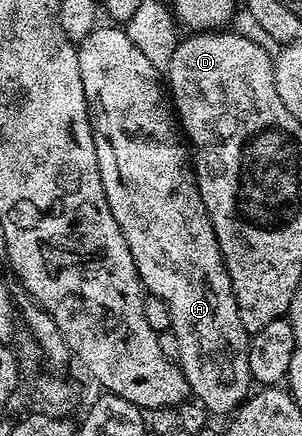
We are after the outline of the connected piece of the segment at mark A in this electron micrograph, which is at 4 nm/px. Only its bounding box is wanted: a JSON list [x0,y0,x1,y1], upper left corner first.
[77,27,253,415]

